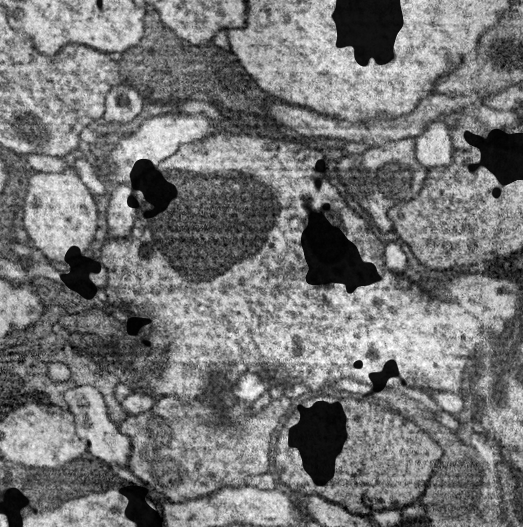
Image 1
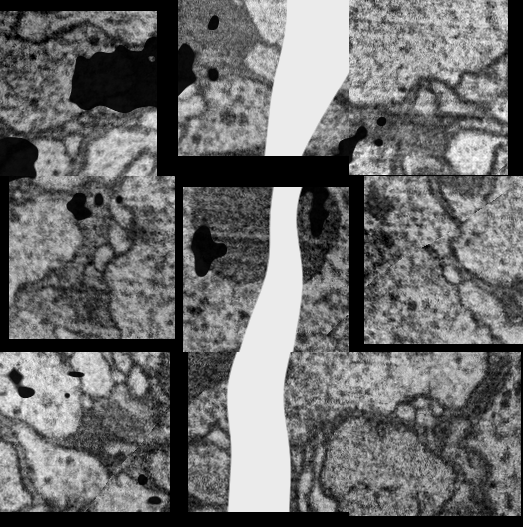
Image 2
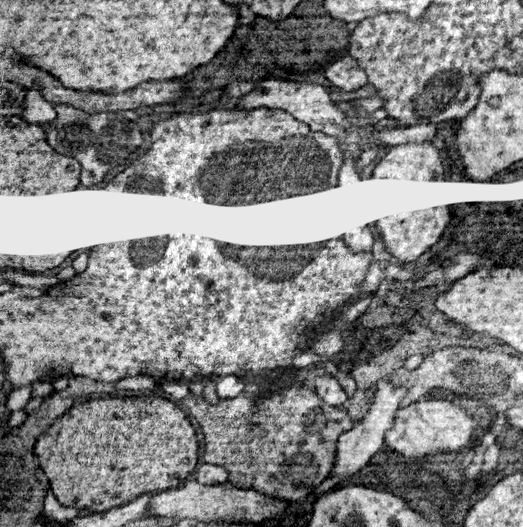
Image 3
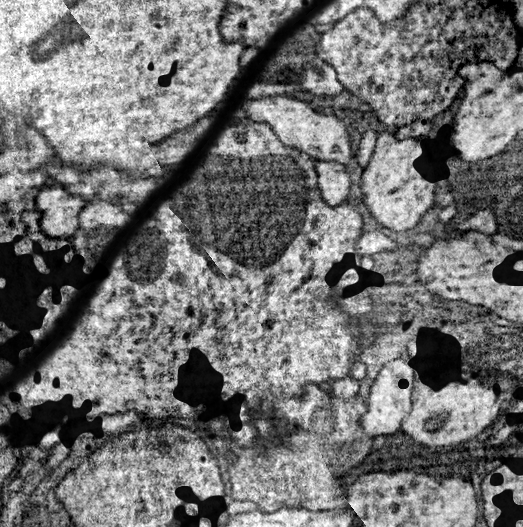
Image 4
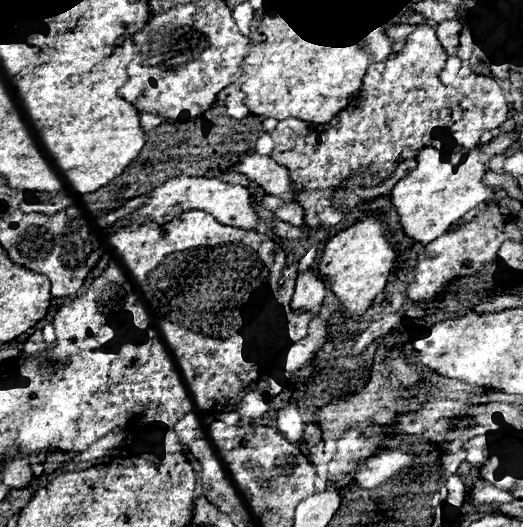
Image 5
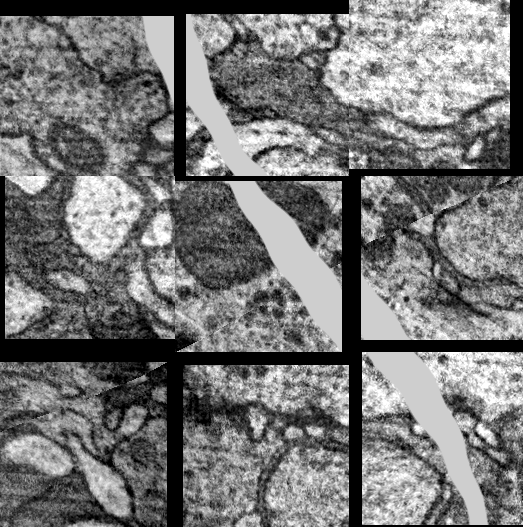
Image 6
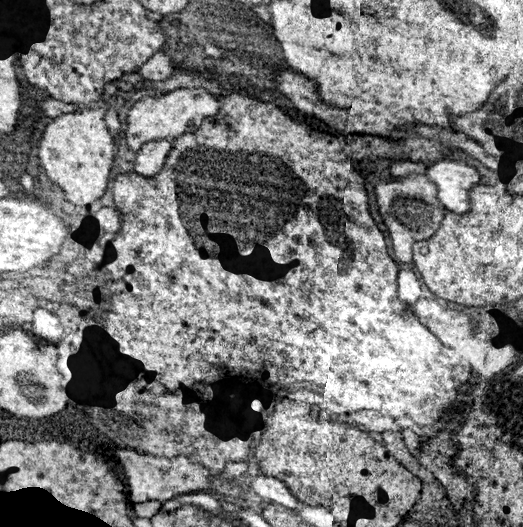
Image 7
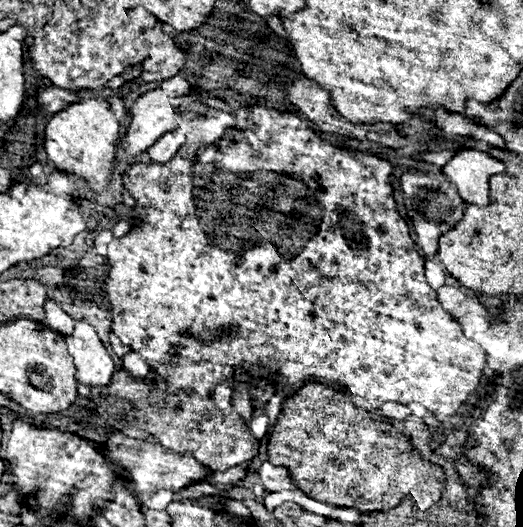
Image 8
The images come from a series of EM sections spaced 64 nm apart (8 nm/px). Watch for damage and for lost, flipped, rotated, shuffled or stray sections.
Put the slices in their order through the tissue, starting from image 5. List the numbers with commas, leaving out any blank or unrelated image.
5, 6, 3, 1, 4, 7, 8, 2

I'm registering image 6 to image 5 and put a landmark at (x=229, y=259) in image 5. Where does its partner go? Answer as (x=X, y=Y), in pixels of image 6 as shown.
(x=209, y=203)

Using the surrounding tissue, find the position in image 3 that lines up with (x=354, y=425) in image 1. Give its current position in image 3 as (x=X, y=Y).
(x=119, y=421)

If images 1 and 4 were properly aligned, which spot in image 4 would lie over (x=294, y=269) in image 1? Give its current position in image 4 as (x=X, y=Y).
(x=182, y=294)

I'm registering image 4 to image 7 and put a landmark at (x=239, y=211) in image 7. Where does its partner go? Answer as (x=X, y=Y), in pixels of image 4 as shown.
(x=235, y=219)

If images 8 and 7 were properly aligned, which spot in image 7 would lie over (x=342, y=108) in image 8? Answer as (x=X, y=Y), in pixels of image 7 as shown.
(x=319, y=90)

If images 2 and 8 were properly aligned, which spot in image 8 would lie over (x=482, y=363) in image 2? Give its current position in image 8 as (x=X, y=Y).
(x=473, y=369)

